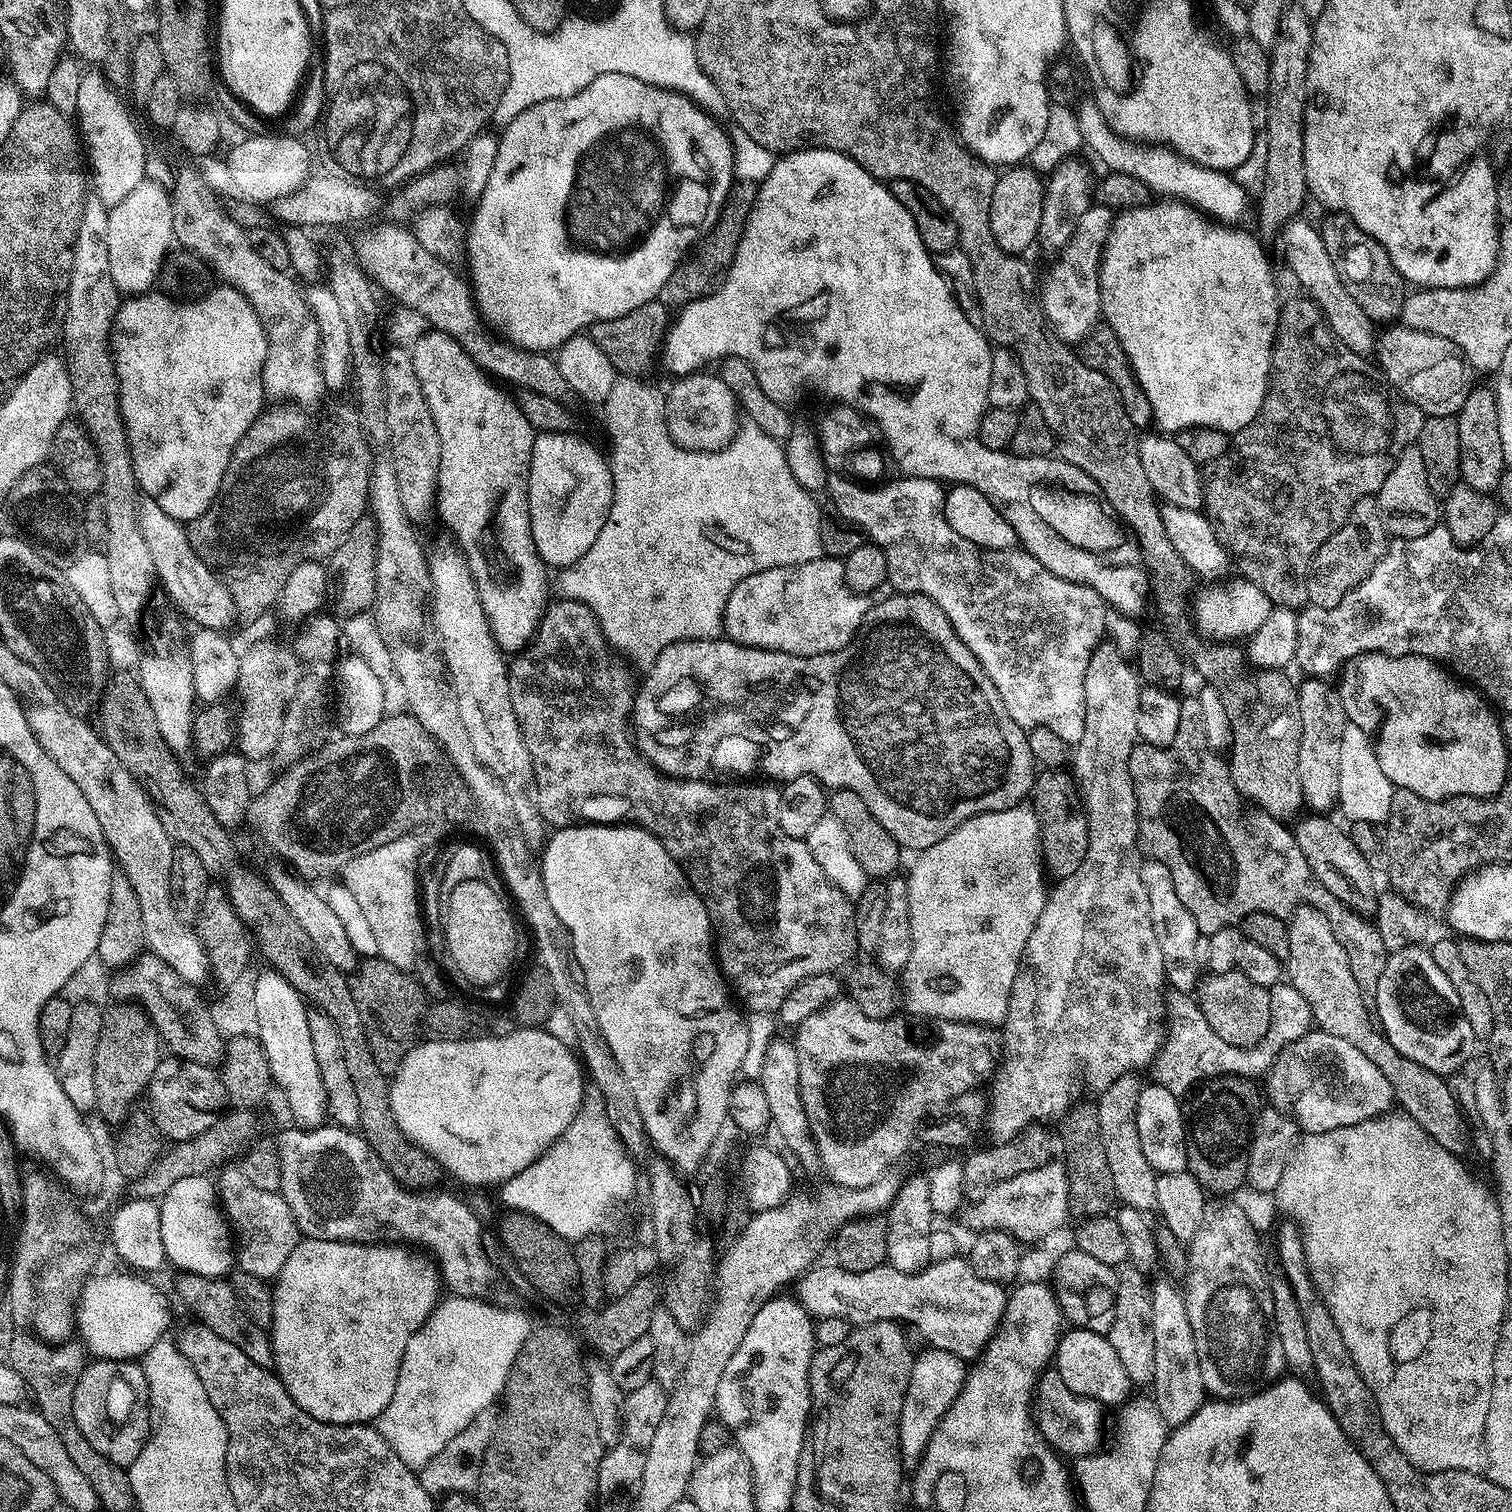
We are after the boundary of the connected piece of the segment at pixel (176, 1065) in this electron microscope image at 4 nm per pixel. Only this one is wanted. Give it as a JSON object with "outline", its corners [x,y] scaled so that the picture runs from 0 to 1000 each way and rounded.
{"outline":[[[116,697],[109,698],[102,708],[97,720],[97,729],[102,731],[101,742],[106,752],[112,754],[125,754],[134,750],[149,735],[151,729],[149,720],[146,714],[144,707],[140,704],[132,704],[120,700]]]}

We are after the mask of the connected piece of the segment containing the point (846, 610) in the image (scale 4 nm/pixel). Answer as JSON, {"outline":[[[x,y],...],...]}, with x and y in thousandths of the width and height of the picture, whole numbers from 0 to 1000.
{"outline":[[[543,368],[538,372],[528,374],[510,376],[501,380],[496,380],[483,393],[479,404],[479,416],[481,423],[485,426],[497,429],[507,429],[509,431],[519,431],[526,434],[538,434],[547,431],[556,431],[569,417],[573,406],[578,399],[576,394],[563,392],[558,385],[558,370]]]}

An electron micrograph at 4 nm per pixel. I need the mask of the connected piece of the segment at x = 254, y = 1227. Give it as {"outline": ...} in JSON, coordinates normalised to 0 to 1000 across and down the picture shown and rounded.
{"outline":[[[158,771],[150,772],[145,776],[146,778],[146,780],[144,780],[144,793],[149,805],[157,818],[158,841],[169,843],[171,846],[177,848],[179,847],[185,842],[187,837],[189,837],[192,827],[194,827],[194,824],[200,819],[199,813],[192,798],[185,788],[167,784],[163,780],[163,776],[160,776]]]}

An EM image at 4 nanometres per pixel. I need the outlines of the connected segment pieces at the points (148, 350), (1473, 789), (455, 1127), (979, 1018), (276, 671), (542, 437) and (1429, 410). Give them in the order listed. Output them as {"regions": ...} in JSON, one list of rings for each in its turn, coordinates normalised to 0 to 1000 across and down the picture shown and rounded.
{"regions":[[[[150,189],[145,190],[132,197],[117,197],[104,192],[88,195],[77,205],[76,219],[73,222],[79,256],[79,272],[85,285],[92,325],[104,332],[112,343],[120,345],[131,343],[142,332],[153,298],[176,269],[173,245],[177,227],[173,213],[171,213],[171,208],[168,208],[161,194]]],[[[901,431],[891,437],[886,447],[885,457],[892,478],[901,484],[909,485],[911,507],[914,507],[914,512],[917,512],[921,520],[935,522],[935,525],[944,529],[960,529],[961,526],[987,526],[994,520],[995,515],[999,512],[999,495],[995,490],[993,474],[977,456],[966,451],[958,442],[942,434],[917,434],[915,431]]],[[[344,679],[335,685],[316,685],[313,688],[283,687],[281,690],[276,690],[267,698],[267,702],[265,703],[264,706],[259,712],[258,731],[261,734],[261,739],[266,750],[269,750],[272,757],[275,757],[282,763],[284,763],[284,766],[290,768],[297,778],[300,778],[307,783],[313,783],[315,786],[320,786],[322,783],[330,784],[334,783],[337,779],[345,776],[345,774],[348,774],[348,771],[353,770],[357,763],[376,747],[377,742],[380,742],[388,724],[386,714],[388,717],[388,710],[382,696],[376,691],[369,689],[369,687],[366,687],[366,684],[364,684],[359,679],[346,680]]],[[[679,531],[670,532],[665,536],[650,537],[630,548],[628,552],[623,554],[623,557],[614,558],[610,563],[605,567],[606,572],[603,577],[600,577],[601,596],[602,597],[602,636],[599,636],[597,644],[597,664],[606,672],[617,672],[619,676],[632,675],[634,677],[652,677],[659,679],[667,669],[668,655],[671,652],[671,647],[675,641],[675,633],[681,620],[681,615],[684,615],[684,610],[687,610],[687,604],[689,604],[692,595],[692,583],[688,567],[688,550],[684,536]]],[[[179,404],[174,405],[170,409],[162,412],[152,422],[153,430],[157,434],[157,447],[155,461],[157,463],[157,470],[155,474],[155,491],[161,502],[169,504],[180,500],[186,488],[187,475],[188,468],[196,456],[201,443],[192,428],[187,427],[178,421],[181,410]]],[[[358,286],[352,292],[352,302],[349,312],[349,339],[353,361],[363,376],[377,375],[396,356],[405,334],[405,310],[403,305],[389,291],[377,286]]],[[[921,216],[918,220],[913,222],[911,225],[911,231],[913,234],[913,239],[915,248],[919,254],[933,267],[937,267],[939,272],[942,274],[962,274],[966,272],[967,266],[974,260],[975,256],[974,244],[968,237],[968,232],[960,225],[949,222],[945,220],[938,220],[935,217]]]]}

